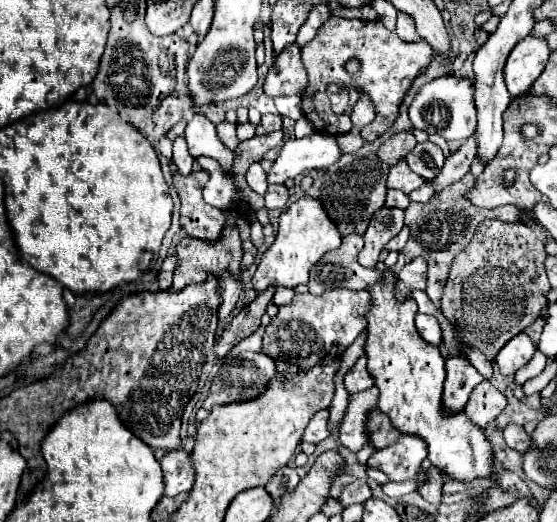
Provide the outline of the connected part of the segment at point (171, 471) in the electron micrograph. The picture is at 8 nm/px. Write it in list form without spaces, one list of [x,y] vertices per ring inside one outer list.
[[[170,451],[160,461],[164,473],[164,497],[176,497],[192,489],[194,471],[188,459],[188,451]]]

